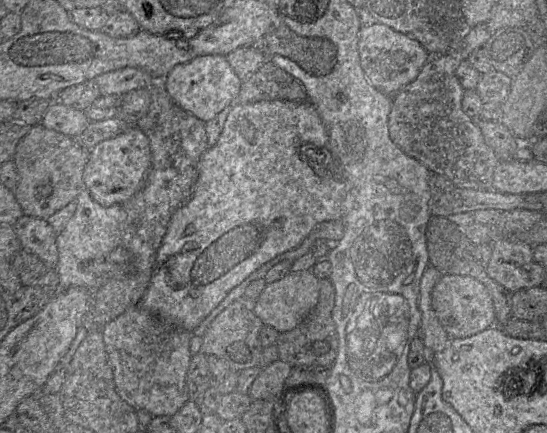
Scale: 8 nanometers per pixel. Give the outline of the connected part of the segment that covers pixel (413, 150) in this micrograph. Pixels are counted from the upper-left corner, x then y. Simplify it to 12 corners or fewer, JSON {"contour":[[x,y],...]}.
{"contour":[[456,51],[393,96],[392,141],[456,188],[500,160],[462,109]]}

